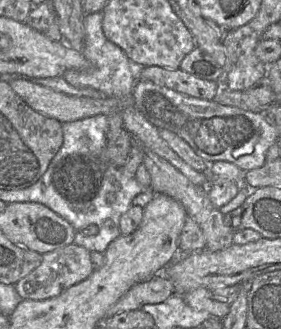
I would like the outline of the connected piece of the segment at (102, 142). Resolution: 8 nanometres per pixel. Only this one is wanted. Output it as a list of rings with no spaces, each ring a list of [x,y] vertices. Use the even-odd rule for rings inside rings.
[[[105,115],[62,123],[63,143],[49,164],[52,174],[70,155],[99,155],[107,143],[107,130],[108,117]]]

